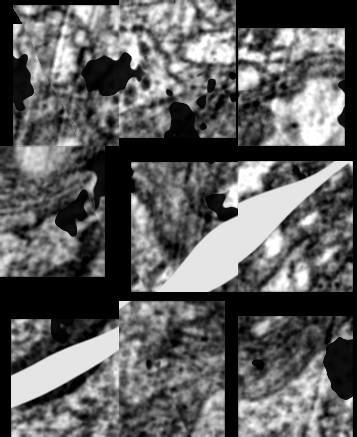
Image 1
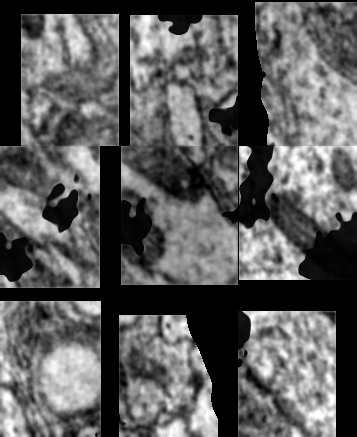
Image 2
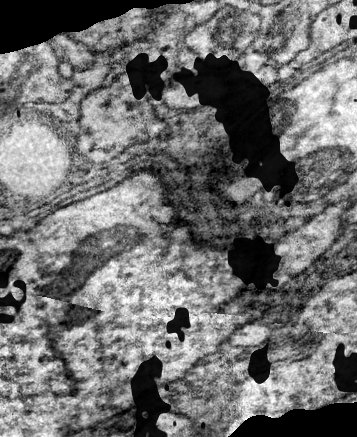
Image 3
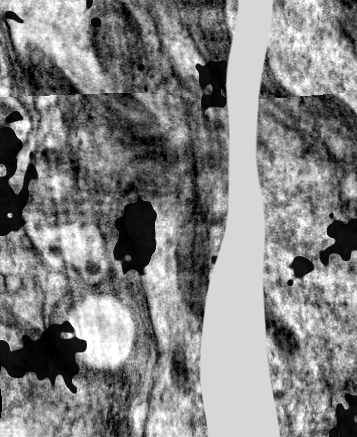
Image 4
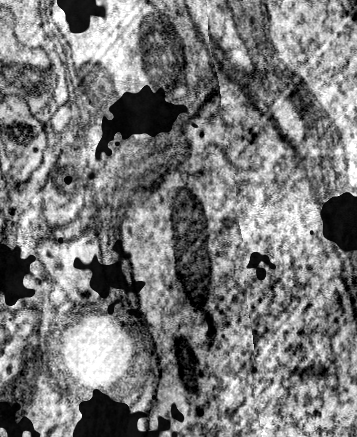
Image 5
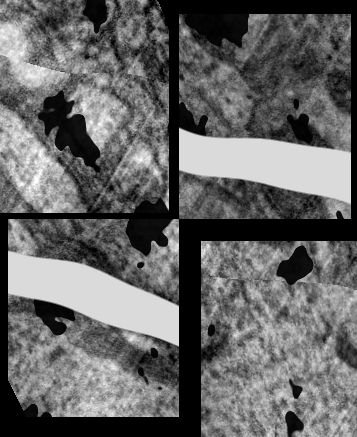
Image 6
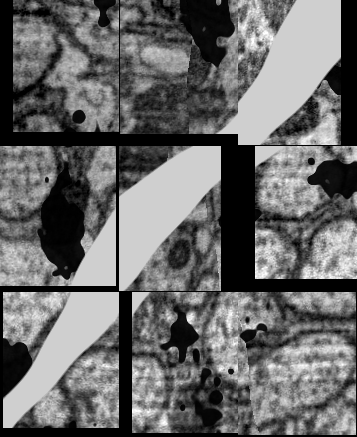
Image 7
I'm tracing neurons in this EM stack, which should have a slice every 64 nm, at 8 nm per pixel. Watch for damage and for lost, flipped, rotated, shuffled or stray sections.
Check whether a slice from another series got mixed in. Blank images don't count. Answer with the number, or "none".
7

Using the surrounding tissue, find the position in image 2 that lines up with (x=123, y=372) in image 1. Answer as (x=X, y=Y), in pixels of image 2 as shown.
(x=291, y=348)

